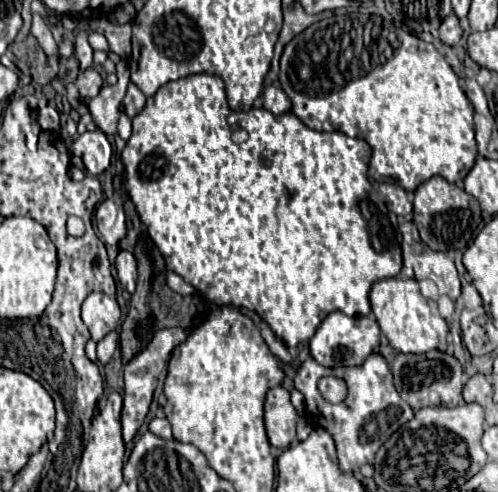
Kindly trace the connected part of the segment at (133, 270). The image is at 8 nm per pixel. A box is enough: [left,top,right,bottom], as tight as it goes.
[115,251,137,293]

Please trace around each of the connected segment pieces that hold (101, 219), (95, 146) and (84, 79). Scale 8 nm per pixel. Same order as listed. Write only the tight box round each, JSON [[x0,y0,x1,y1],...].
[[95,199,127,247],[72,129,113,175],[75,67,103,101]]

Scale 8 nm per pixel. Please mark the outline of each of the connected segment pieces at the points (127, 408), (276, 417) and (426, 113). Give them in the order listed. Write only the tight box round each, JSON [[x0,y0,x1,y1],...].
[[121,328,189,443],[265,387,297,449],[279,11,477,191]]

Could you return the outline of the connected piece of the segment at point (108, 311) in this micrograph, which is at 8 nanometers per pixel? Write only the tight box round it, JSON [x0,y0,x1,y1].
[81,293,121,341]

